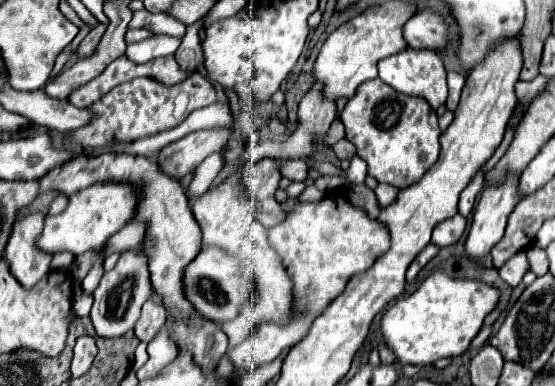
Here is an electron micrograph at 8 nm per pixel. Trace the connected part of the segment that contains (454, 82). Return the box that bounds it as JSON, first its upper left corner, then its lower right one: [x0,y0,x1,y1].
[445,72,465,112]

